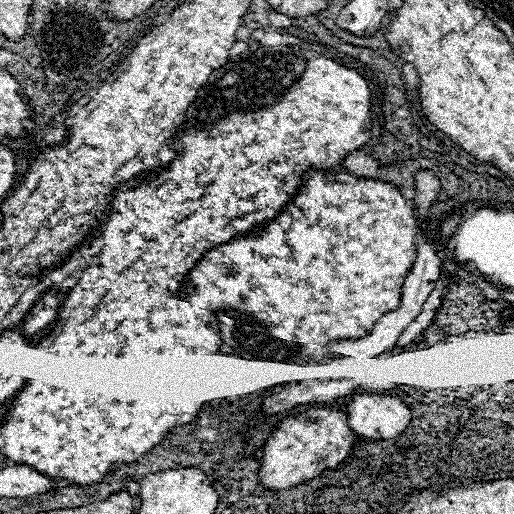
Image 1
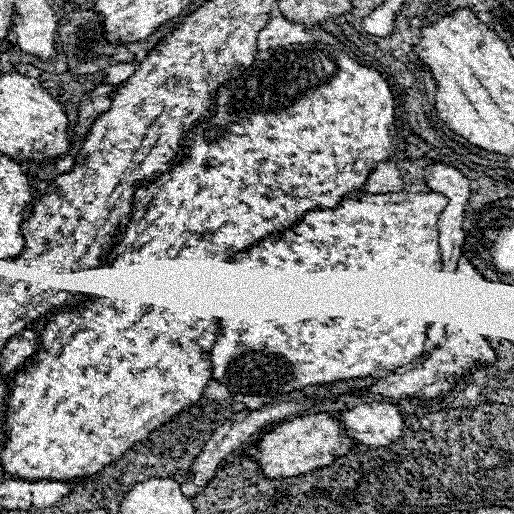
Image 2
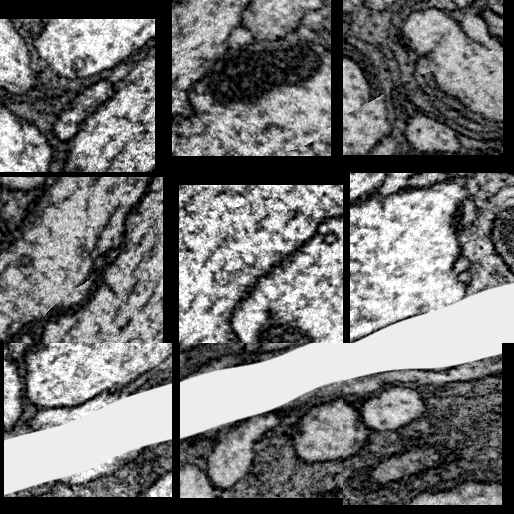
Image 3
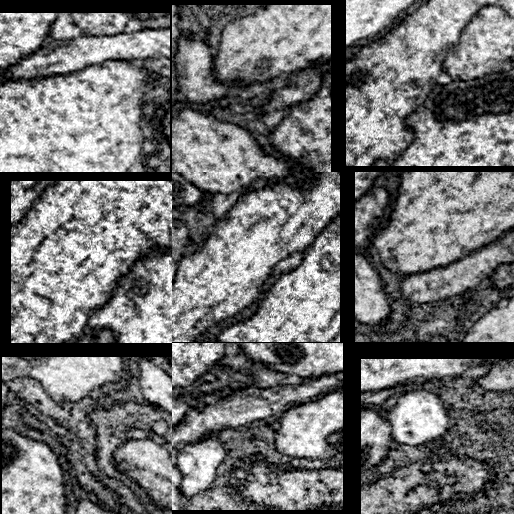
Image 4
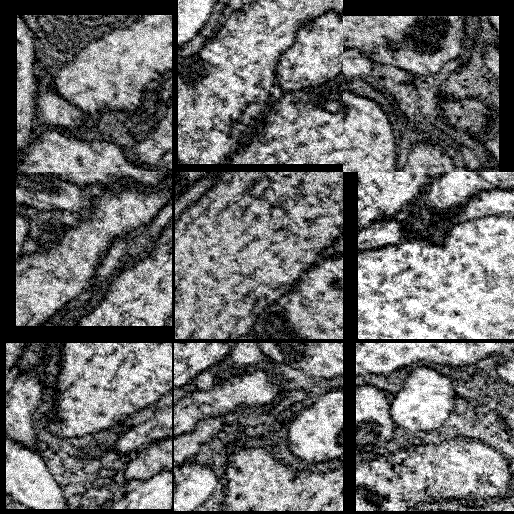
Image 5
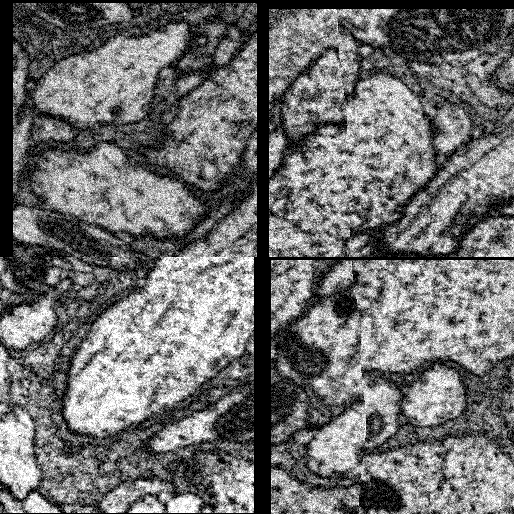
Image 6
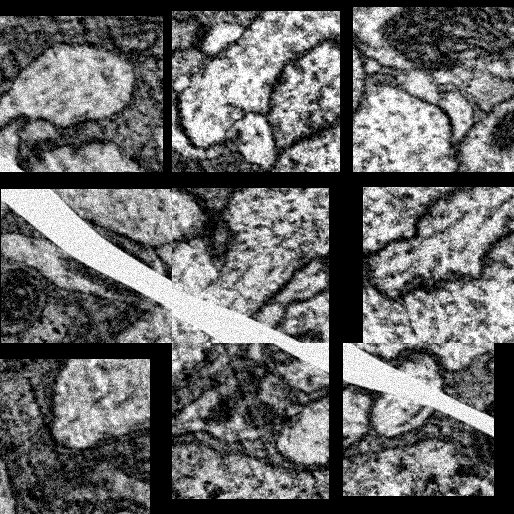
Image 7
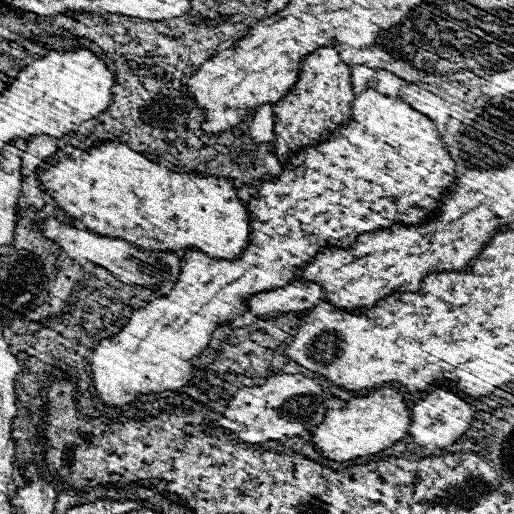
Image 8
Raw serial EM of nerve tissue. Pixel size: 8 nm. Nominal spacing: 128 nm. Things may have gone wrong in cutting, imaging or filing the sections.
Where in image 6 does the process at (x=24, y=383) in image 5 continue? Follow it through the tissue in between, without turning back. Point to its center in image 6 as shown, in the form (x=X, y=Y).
(x=13, y=444)

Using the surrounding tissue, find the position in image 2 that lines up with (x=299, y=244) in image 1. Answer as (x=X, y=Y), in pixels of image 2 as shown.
(x=316, y=242)

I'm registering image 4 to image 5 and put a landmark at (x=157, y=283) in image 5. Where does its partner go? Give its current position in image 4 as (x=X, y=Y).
(x=310, y=299)

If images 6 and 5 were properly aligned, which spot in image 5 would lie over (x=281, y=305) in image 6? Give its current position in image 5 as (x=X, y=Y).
(x=271, y=285)

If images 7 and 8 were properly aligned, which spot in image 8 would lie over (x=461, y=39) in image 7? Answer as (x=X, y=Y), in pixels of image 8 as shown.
(x=443, y=46)

